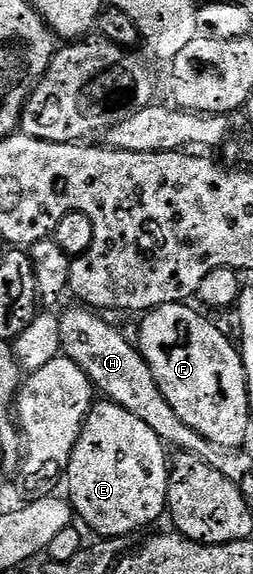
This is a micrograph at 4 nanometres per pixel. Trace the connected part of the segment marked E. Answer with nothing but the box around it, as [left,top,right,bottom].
[67,400,171,539]

